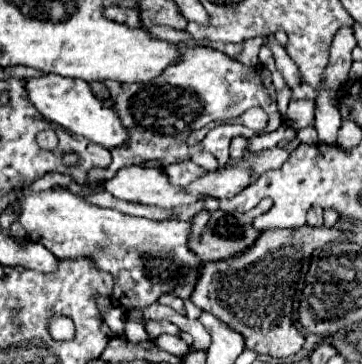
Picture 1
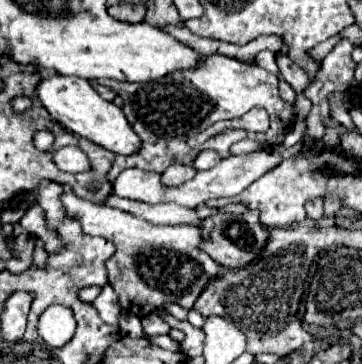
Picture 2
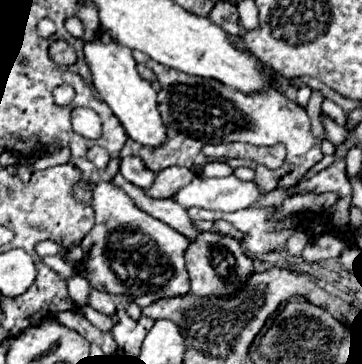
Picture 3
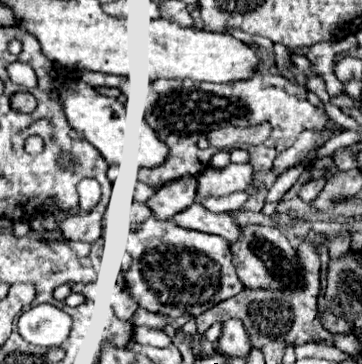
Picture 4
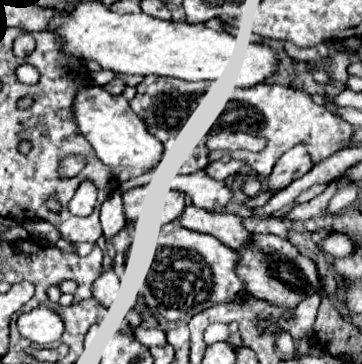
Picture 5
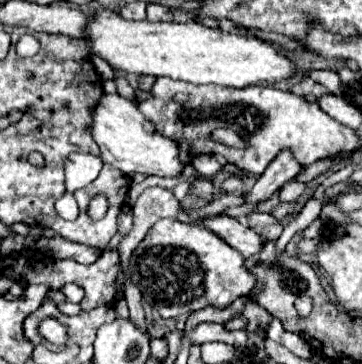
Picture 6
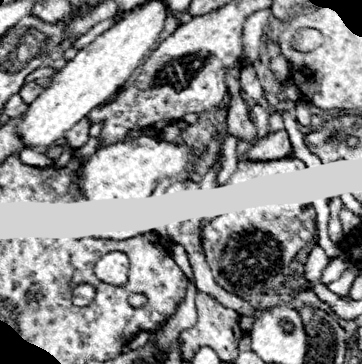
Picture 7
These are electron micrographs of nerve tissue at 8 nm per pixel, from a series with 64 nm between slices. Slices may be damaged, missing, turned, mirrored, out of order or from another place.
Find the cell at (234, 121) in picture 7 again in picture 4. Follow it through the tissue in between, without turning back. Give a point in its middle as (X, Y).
(297, 155)

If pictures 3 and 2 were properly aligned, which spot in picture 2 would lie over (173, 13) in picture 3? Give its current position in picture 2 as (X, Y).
(113, 27)

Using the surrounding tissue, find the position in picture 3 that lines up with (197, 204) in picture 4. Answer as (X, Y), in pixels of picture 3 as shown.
(178, 202)

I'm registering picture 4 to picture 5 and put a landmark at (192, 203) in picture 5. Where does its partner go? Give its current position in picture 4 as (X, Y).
(197, 202)

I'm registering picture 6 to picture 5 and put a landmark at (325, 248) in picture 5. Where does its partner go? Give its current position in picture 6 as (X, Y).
(316, 245)

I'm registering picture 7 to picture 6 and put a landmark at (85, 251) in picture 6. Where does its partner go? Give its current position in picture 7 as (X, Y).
(182, 317)

